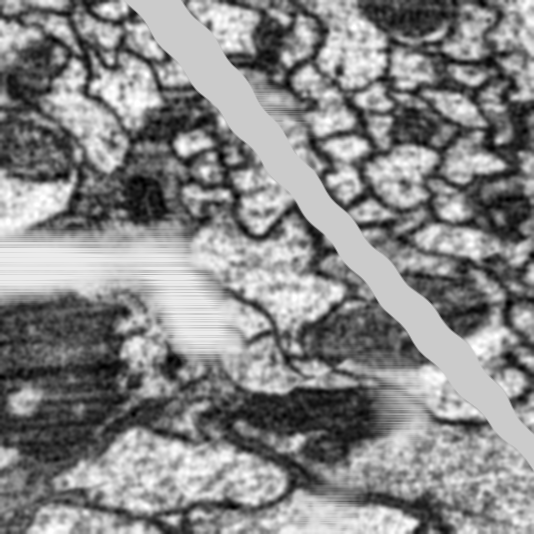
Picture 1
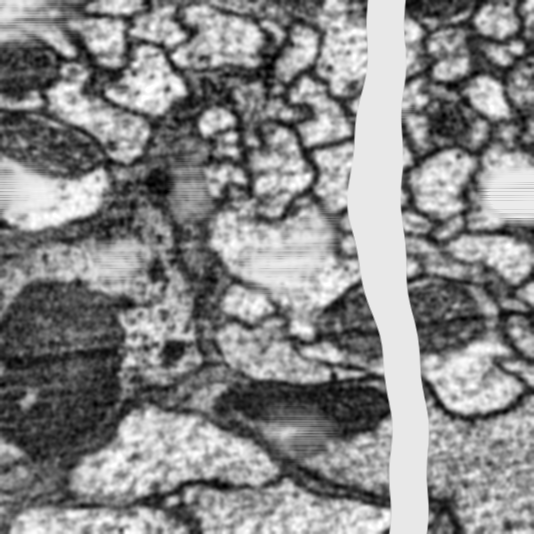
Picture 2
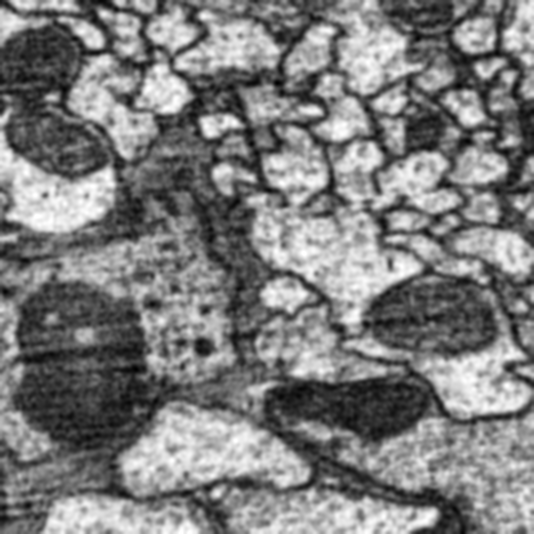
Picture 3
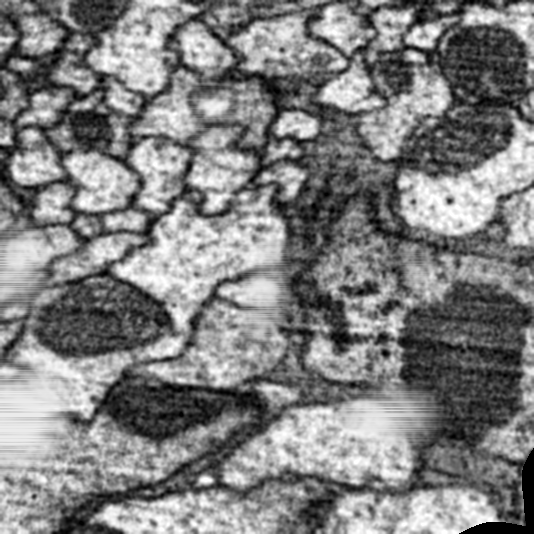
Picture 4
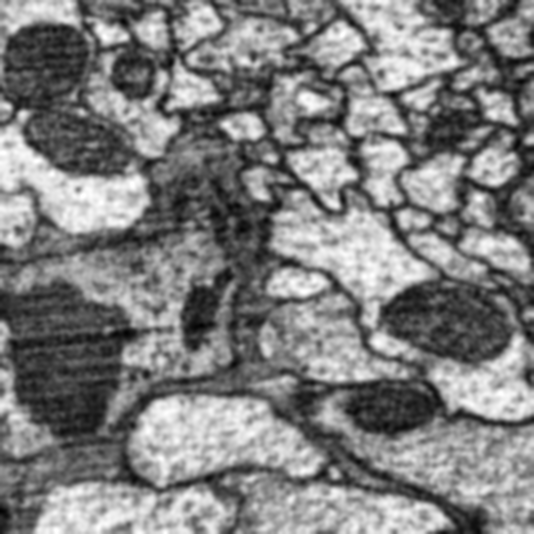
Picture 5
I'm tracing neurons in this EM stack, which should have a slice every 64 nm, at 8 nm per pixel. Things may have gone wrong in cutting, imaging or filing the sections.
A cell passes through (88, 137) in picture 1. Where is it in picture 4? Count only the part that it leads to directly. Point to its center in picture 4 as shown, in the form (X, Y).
(415, 89)

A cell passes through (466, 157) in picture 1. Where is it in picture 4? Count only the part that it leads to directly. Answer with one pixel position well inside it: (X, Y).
(35, 164)

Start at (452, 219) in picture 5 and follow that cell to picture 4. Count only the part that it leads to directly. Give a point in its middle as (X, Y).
(89, 226)

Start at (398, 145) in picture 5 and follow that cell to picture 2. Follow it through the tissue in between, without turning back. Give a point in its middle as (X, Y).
(336, 164)

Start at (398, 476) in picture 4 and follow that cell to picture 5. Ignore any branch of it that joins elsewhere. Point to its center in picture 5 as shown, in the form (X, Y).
(179, 438)

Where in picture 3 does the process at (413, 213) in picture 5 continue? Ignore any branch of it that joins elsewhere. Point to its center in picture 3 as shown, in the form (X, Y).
(401, 220)

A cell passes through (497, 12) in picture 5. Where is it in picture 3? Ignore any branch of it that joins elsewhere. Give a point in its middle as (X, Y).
(426, 0)

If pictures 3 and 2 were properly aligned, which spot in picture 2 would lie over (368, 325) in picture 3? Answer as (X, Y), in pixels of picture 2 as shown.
(331, 333)

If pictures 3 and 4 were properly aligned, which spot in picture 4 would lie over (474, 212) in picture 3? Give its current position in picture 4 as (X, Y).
(70, 213)

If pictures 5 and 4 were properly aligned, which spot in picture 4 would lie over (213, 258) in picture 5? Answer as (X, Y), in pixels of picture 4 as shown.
(323, 260)

